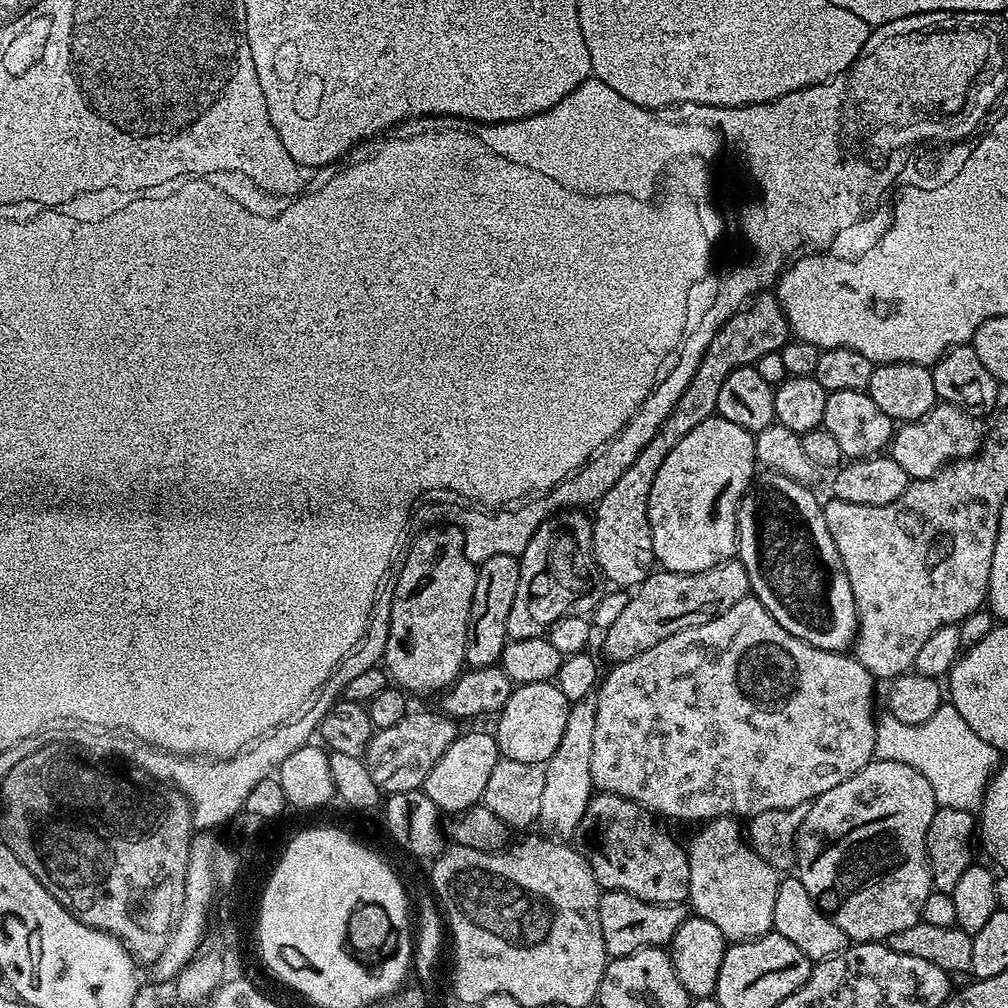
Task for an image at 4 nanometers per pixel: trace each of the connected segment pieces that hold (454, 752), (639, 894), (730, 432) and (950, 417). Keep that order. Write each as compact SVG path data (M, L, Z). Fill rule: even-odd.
M491 731L467 732L450 742L446 754L442 754L442 758L434 762L434 770L430 770L422 789L430 798L430 802L434 802L434 806L444 814L461 812L481 803L490 773L502 758L496 737Z
M596 792L593 795L592 801L586 806L586 814L582 814L580 832L588 832L586 855L590 870L594 870L594 878L600 883L601 889L634 894L634 898L642 898L642 902L655 904L682 904L688 900L690 862L685 845L680 845L659 823L663 824L648 809L618 794Z
M718 415L702 422L702 426L694 426L694 430L690 430L690 434L686 434L670 454L666 454L658 475L654 477L654 486L650 486L648 517L655 563L665 572L701 572L710 570L723 560L733 559L738 552L736 515L757 472L753 433Z
M937 403L922 418L901 423L895 429L890 445L891 458L898 462L898 466L902 466L902 470L906 470L912 480L928 480L955 460L964 460L980 451L986 428L979 422L975 415L952 404Z

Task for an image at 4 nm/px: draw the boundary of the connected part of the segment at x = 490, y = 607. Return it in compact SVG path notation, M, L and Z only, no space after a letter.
M494 554L494 558L486 558L478 565L474 599L470 606L470 618L467 620L464 660L469 667L485 668L499 663L502 650L508 641L506 620L514 602L514 595L518 591L519 573L519 559L510 554Z

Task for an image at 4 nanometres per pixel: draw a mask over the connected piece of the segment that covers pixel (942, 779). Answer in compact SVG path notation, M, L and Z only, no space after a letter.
M942 702L930 718L921 724L907 724L898 722L898 718L884 714L875 721L876 733L874 734L873 757L878 760L889 760L890 762L906 762L906 766L914 766L926 782L930 782L930 790L934 790L934 798L939 807L953 807L954 810L964 810L975 813L984 802L984 792L988 789L988 784L992 780L992 774L1002 763L1002 753L990 742L982 742L974 730L970 730L970 725L966 723L966 718L954 710L950 702Z

